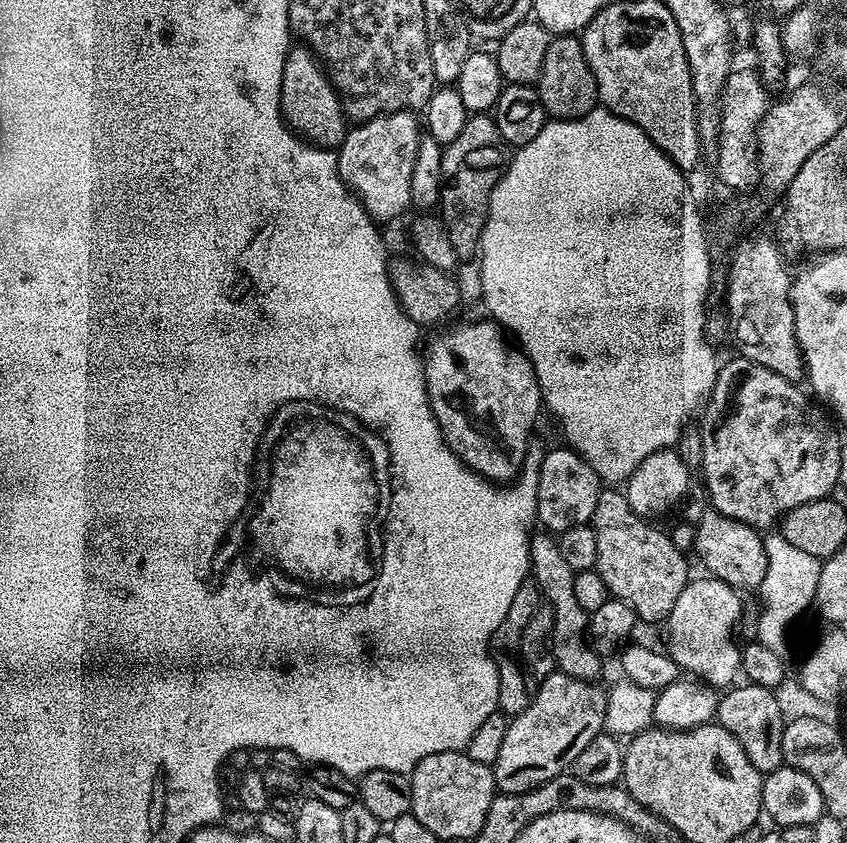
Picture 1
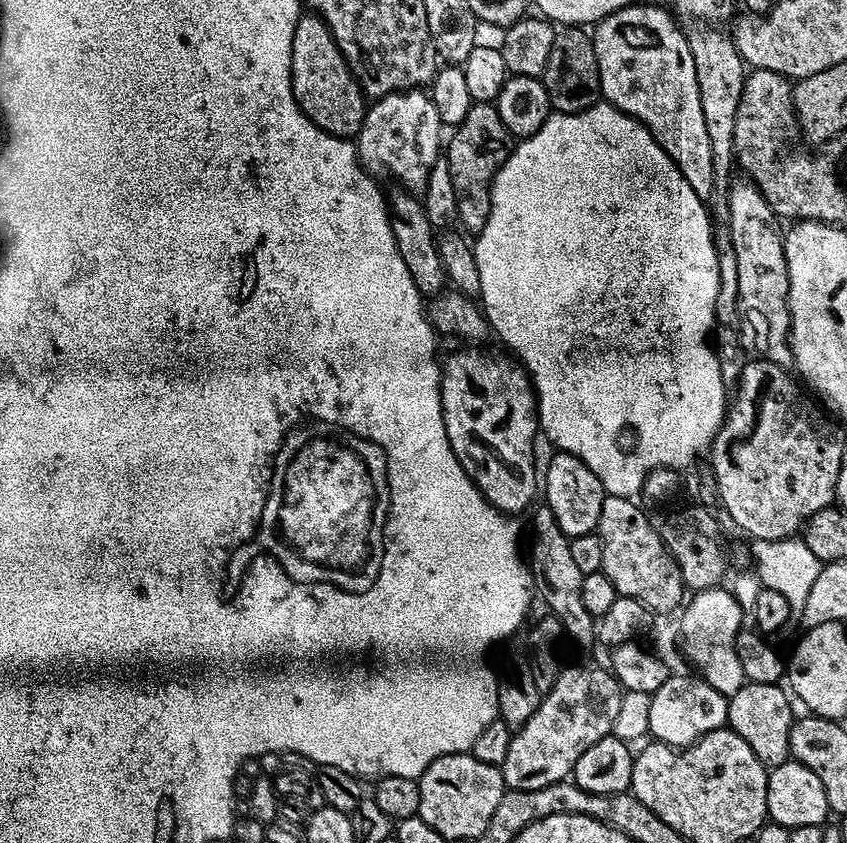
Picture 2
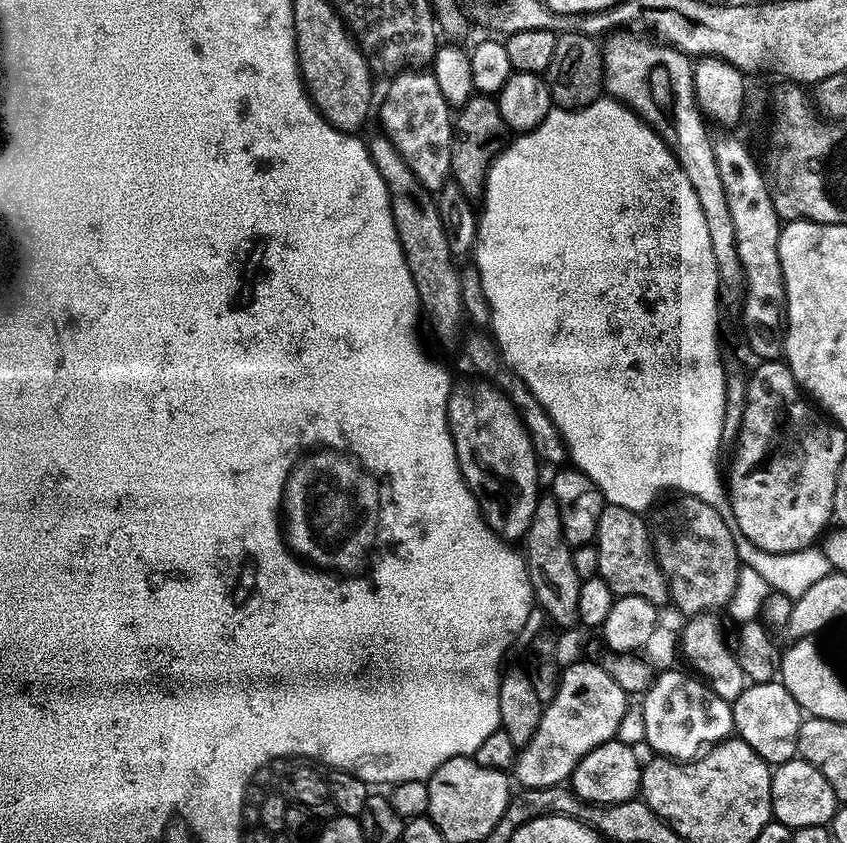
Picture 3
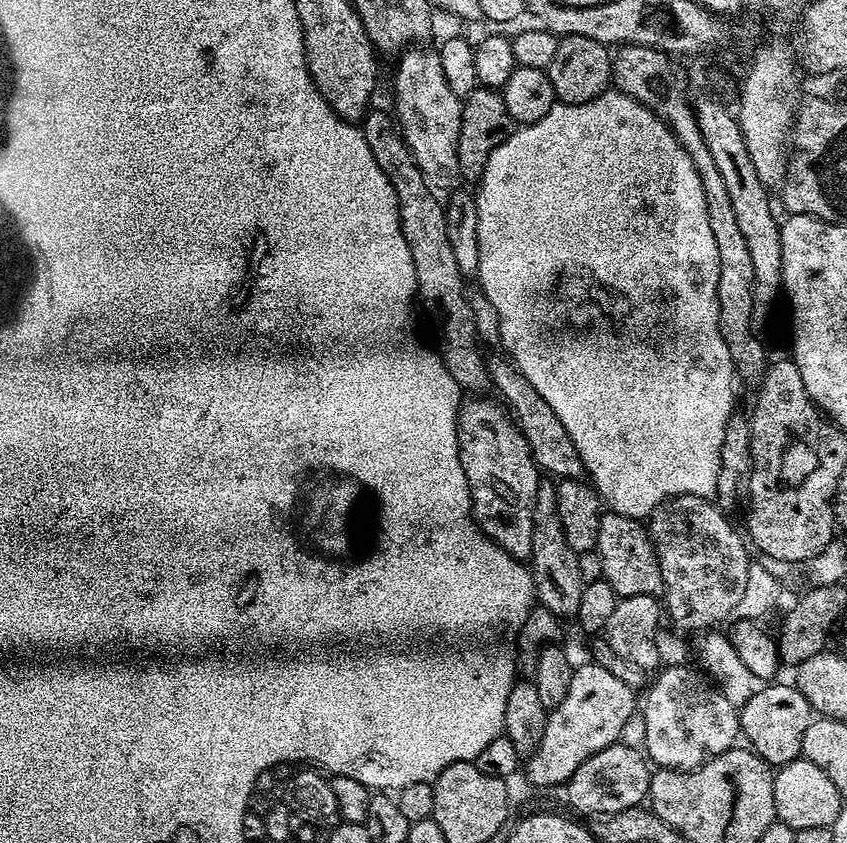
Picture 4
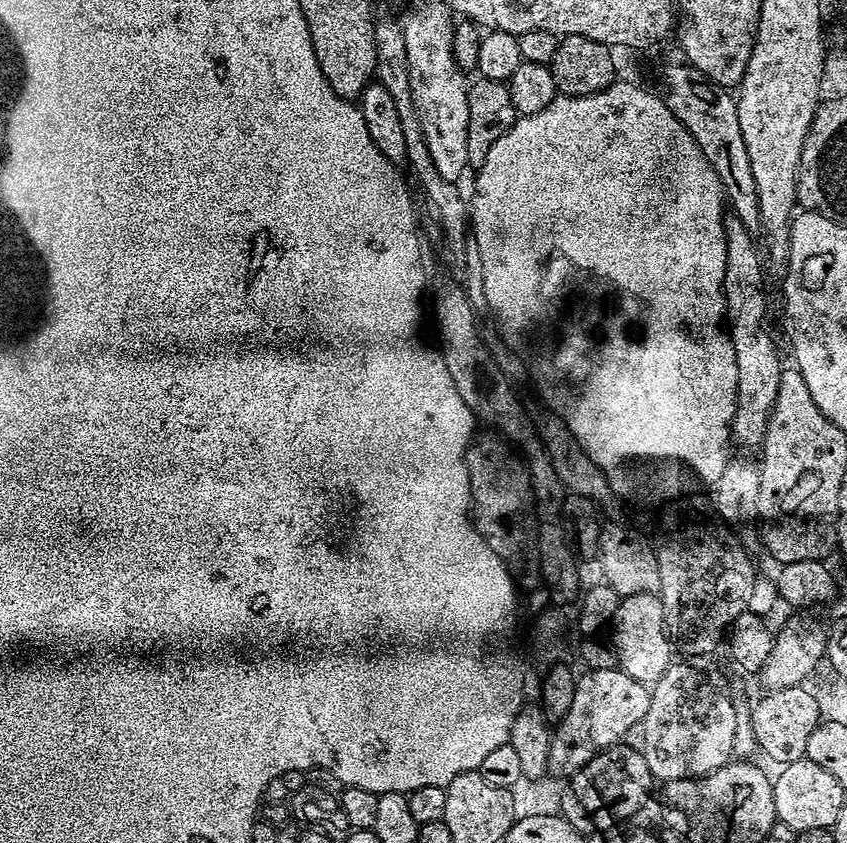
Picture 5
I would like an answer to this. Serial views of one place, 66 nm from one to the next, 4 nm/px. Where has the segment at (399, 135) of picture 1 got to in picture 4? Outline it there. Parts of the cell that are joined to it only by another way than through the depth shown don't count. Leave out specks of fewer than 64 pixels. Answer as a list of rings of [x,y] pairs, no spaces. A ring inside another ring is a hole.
[[[408,50],[399,57],[400,65],[396,68],[396,112],[394,119],[401,132],[404,133],[404,141],[412,150],[412,156],[416,164],[422,170],[426,182],[433,190],[440,188],[451,189],[455,180],[461,179],[458,167],[458,134],[460,133],[460,109],[462,107],[461,97],[450,90],[446,82],[446,74],[442,74],[442,62],[439,51],[412,52]]]

